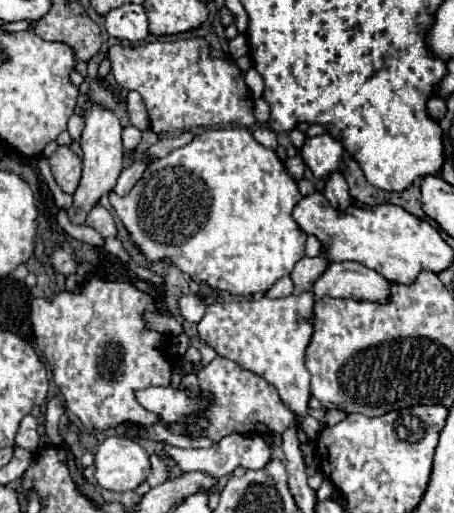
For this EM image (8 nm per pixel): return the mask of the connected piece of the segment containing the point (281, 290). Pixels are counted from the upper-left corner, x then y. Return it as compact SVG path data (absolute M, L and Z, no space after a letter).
M283 277L265 295L271 299L279 299L279 297L289 297L291 293L293 293L293 281L289 277Z

